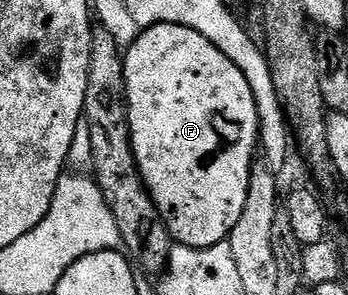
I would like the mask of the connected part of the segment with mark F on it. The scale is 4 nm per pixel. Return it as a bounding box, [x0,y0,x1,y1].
[123,25,260,249]

